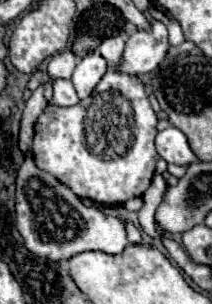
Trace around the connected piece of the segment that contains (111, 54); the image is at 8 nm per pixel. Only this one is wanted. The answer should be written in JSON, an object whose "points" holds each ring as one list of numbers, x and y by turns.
{"points":[[110,36,98,46,98,52,104,56,104,60,108,64,118,64,118,60,122,58,122,50,124,50,124,38,122,36]]}

